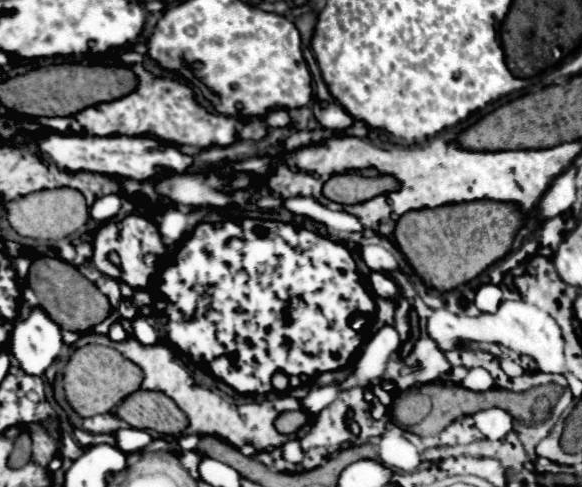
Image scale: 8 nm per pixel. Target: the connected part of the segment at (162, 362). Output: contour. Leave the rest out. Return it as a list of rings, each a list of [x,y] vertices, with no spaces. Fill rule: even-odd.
[[[129,337],[129,339],[121,341],[121,343],[109,341],[109,347],[121,351],[123,357],[133,361],[143,371],[145,377],[143,377],[141,389],[145,389],[145,391],[161,391],[161,393],[165,393],[167,397],[171,397],[177,403],[177,407],[189,419],[189,425],[185,427],[183,435],[197,435],[197,437],[211,435],[211,437],[227,441],[229,445],[237,447],[237,449],[241,449],[243,445],[253,445],[255,451],[271,451],[271,449],[277,449],[277,447],[285,445],[289,439],[295,439],[295,435],[277,433],[277,429],[273,425],[275,419],[283,411],[301,409],[301,403],[291,395],[271,393],[259,396],[259,400],[253,401],[253,403],[229,405],[219,395],[215,395],[213,391],[197,387],[195,381],[191,379],[191,375],[187,373],[185,365],[165,345],[145,347],[145,345],[137,343],[137,339]]]

